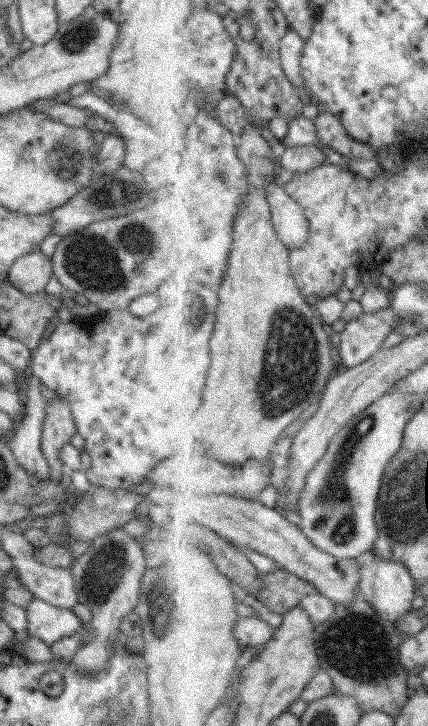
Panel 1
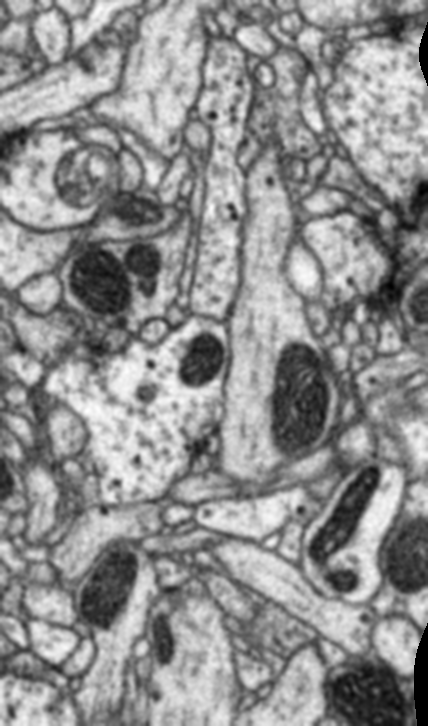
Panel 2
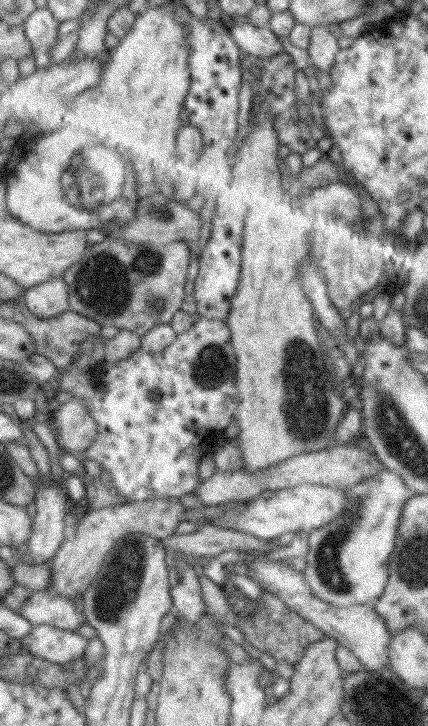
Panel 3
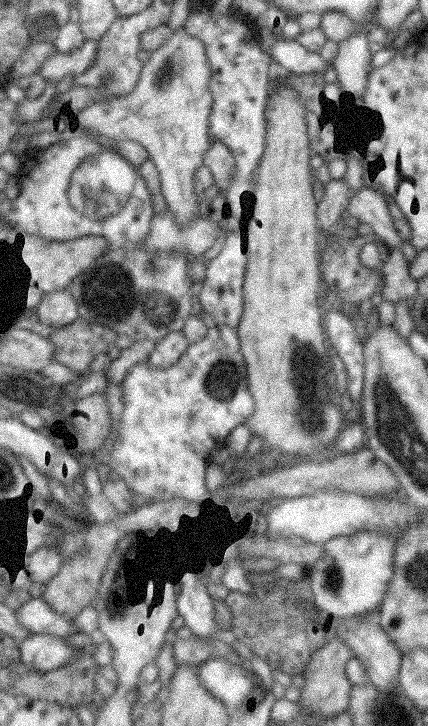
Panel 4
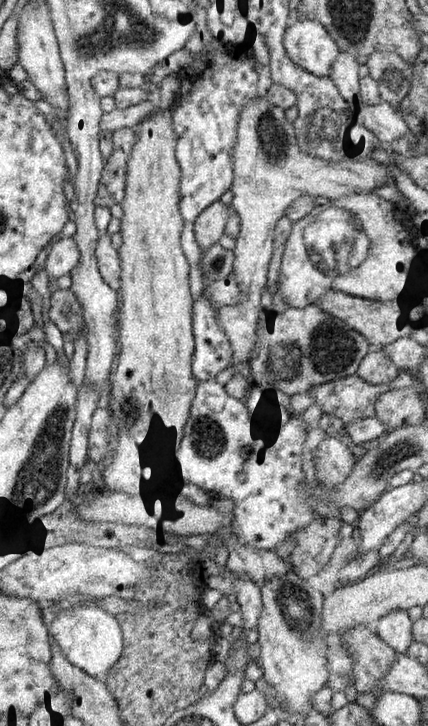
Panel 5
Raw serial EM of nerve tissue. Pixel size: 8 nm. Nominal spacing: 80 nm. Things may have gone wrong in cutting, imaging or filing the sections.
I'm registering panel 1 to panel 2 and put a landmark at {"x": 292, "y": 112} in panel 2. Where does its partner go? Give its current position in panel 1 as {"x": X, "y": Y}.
{"x": 274, "y": 69}

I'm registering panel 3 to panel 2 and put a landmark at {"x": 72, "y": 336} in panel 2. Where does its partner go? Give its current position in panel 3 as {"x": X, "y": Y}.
{"x": 81, "y": 339}

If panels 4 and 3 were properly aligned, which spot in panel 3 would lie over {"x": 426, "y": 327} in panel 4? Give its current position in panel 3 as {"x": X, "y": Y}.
{"x": 418, "y": 318}

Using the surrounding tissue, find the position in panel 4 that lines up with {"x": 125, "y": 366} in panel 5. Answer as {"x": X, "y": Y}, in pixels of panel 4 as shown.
{"x": 310, "y": 311}

